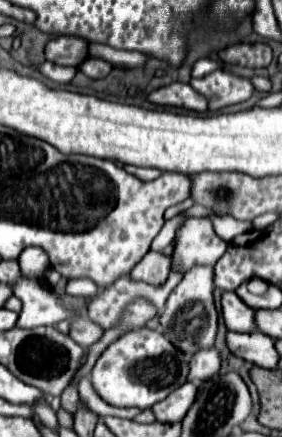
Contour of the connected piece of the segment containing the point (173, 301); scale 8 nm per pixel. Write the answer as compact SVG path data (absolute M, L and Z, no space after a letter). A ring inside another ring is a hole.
M196 265L186 271L184 279L176 285L166 301L166 311L160 317L164 335L188 357L202 347L212 347L218 329L218 311L214 305L214 267Z

